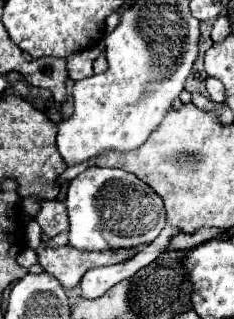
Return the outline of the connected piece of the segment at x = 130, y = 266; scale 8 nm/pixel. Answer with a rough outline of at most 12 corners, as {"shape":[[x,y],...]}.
{"shape":[[167,225],[141,255],[121,265],[93,267],[79,283],[83,299],[97,299],[165,251]]}

